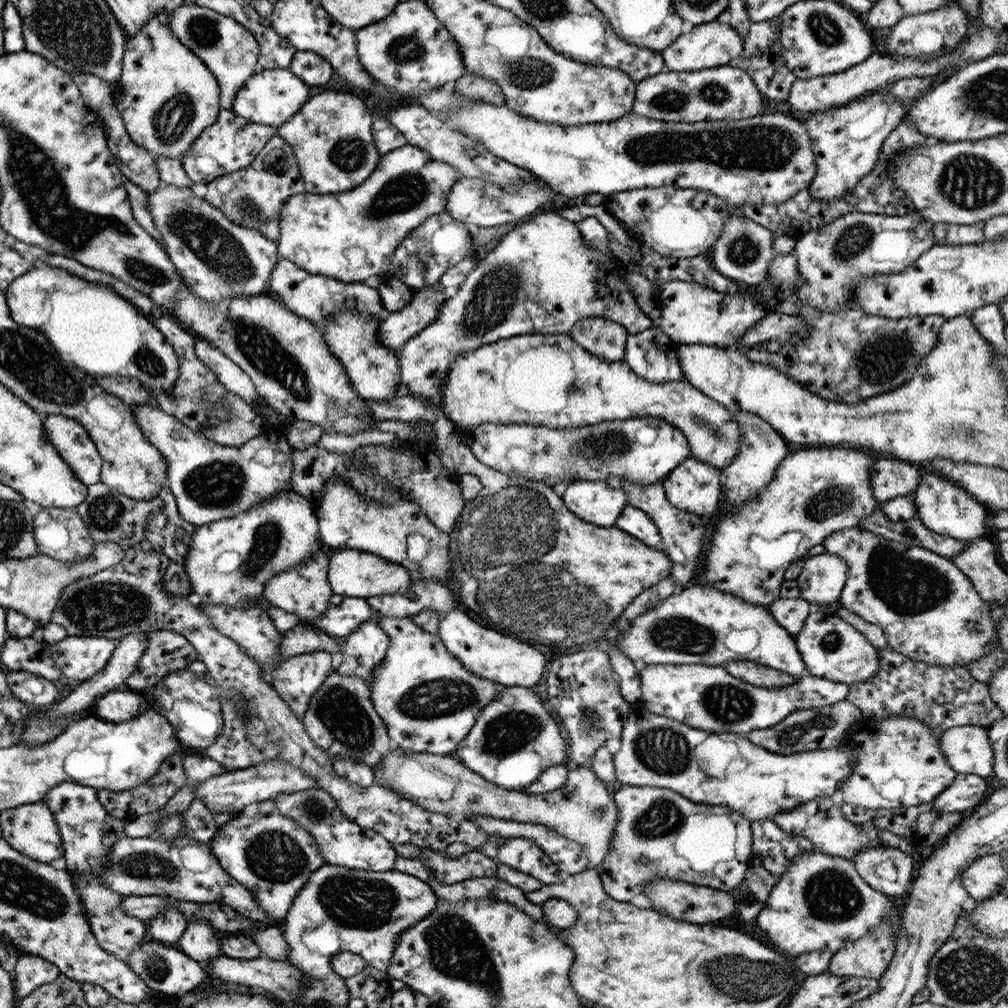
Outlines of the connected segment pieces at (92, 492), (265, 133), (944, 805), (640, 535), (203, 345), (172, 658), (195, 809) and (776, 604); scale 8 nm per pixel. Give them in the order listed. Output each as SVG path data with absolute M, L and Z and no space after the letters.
M101 481L86 486L87 497L85 501L73 510L83 520L89 536L95 543L115 542L125 549L132 548L137 542L143 540L143 528L147 524L149 512L157 512L164 507L161 498L153 498L148 502L131 500L119 494L115 490L108 488Z
M219 108L215 122L204 128L189 149L179 157L183 172L192 183L206 185L218 176L245 168L255 159L263 146L276 136L275 131L275 126L255 124L232 114L230 110Z
M956 774L947 788L935 796L932 808L943 812L971 810L986 798L993 786L991 780L980 776Z
M626 505L617 517L614 526L640 540L645 546L661 550L661 537L659 537L657 527L642 510Z
M198 337L193 344L193 351L195 351L197 359L203 361L212 370L226 392L231 392L250 404L256 402L259 396L255 393L249 376L229 358L226 358L222 352L211 346L205 339Z
M155 629L148 635L138 668L123 680L123 688L141 692L142 688L153 686L163 674L181 670L194 660L198 660L197 651L182 635L169 629Z
M195 797L189 806L183 810L186 836L208 846L214 838L216 830L214 815L205 807L205 803L201 803L201 799Z
M779 598L768 604L767 608L775 622L792 636L801 630L811 612L811 604L799 598Z

